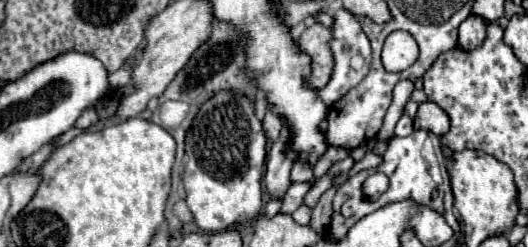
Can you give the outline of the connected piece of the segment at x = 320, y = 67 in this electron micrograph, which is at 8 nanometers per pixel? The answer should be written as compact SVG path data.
M318 21L298 37L300 49L312 57L312 73L306 79L306 85L312 89L322 89L332 77L334 57L330 49L330 39L332 31Z

